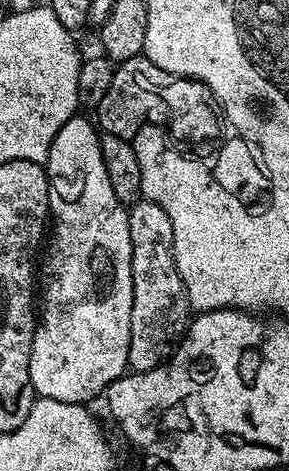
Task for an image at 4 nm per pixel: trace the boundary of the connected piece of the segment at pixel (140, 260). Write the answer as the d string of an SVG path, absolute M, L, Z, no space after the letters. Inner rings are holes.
M141 198L130 205L129 242L131 243L131 277L133 310L127 366L131 372L148 372L170 361L172 352L187 334L189 305L181 274L173 254L173 222L157 202Z

